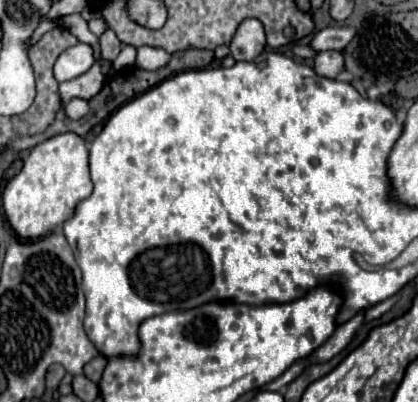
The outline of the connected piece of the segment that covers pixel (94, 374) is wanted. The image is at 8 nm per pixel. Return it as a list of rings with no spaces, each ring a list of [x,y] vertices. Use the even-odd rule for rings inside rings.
[[[99,355],[99,357],[95,357],[93,361],[89,361],[89,363],[83,367],[83,369],[85,369],[85,371],[83,371],[83,375],[85,375],[87,379],[91,379],[93,383],[97,383],[97,385],[99,385],[105,365],[107,365],[107,359],[105,359],[103,355]]]

